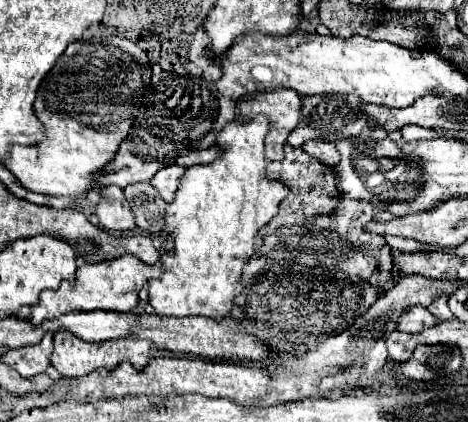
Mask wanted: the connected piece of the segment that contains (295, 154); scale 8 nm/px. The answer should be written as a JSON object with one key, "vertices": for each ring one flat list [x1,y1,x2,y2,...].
{"vertices":[[285,146,285,160,283,162,271,162,269,164,269,178,271,180,281,180,289,186,289,194,281,202,279,212,272,220,259,231,261,238,275,232,282,226,303,226,307,224,307,218,311,216,321,216,321,214,331,214,341,200,341,194,335,186,335,174,329,166,321,164,317,158,309,156,301,148]]}

